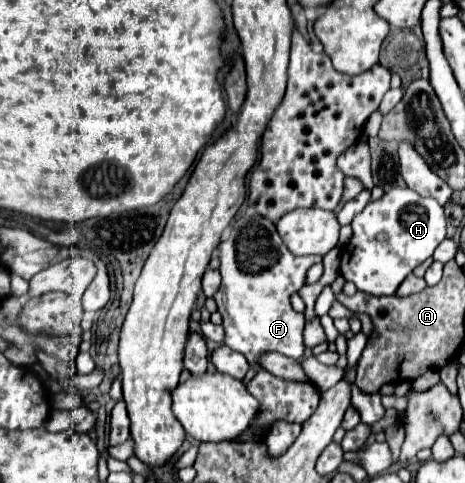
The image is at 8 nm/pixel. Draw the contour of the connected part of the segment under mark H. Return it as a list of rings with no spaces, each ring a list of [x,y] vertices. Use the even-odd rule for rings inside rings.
[[[392,188],[380,200],[372,200],[360,214],[352,220],[354,234],[350,242],[342,248],[340,274],[354,282],[358,290],[372,296],[390,296],[402,284],[402,280],[426,258],[432,256],[434,248],[446,238],[446,218],[444,208],[434,198],[424,198],[410,188]]]

